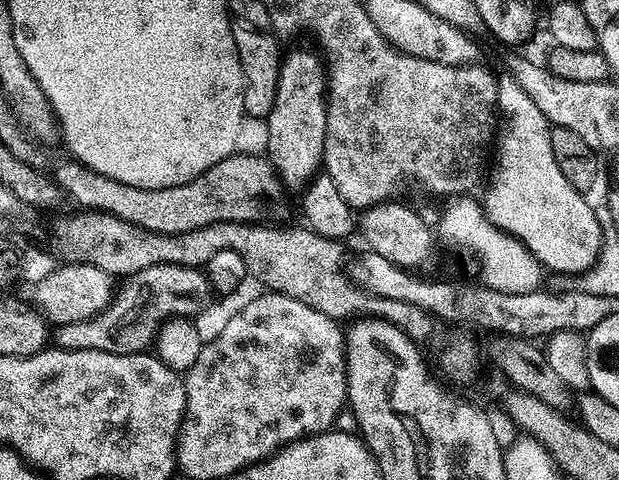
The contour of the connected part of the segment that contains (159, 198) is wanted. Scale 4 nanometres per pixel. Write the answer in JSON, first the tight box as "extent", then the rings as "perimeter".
{"extent":[53,155,285,235],"perimeter":[[[230,155],[217,161],[217,165],[193,181],[169,189],[141,189],[125,185],[75,159],[58,162],[53,169],[53,178],[69,199],[79,203],[80,208],[104,211],[143,229],[176,235],[214,223],[258,223],[266,220],[267,207],[273,206],[285,194],[285,188],[271,166],[271,160],[259,155]]]}

